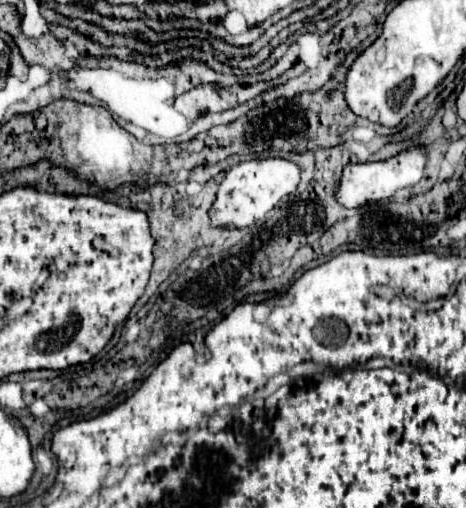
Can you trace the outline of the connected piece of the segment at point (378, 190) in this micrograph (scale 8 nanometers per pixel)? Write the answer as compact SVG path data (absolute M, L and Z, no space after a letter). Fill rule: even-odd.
M416 144L416 146L410 146L402 152L398 152L394 158L388 158L384 162L348 164L344 168L340 188L336 192L338 202L346 208L356 208L366 202L378 202L378 200L390 198L396 190L402 190L406 186L414 186L424 176L424 170L428 164L428 154L430 154L430 150L426 144Z

